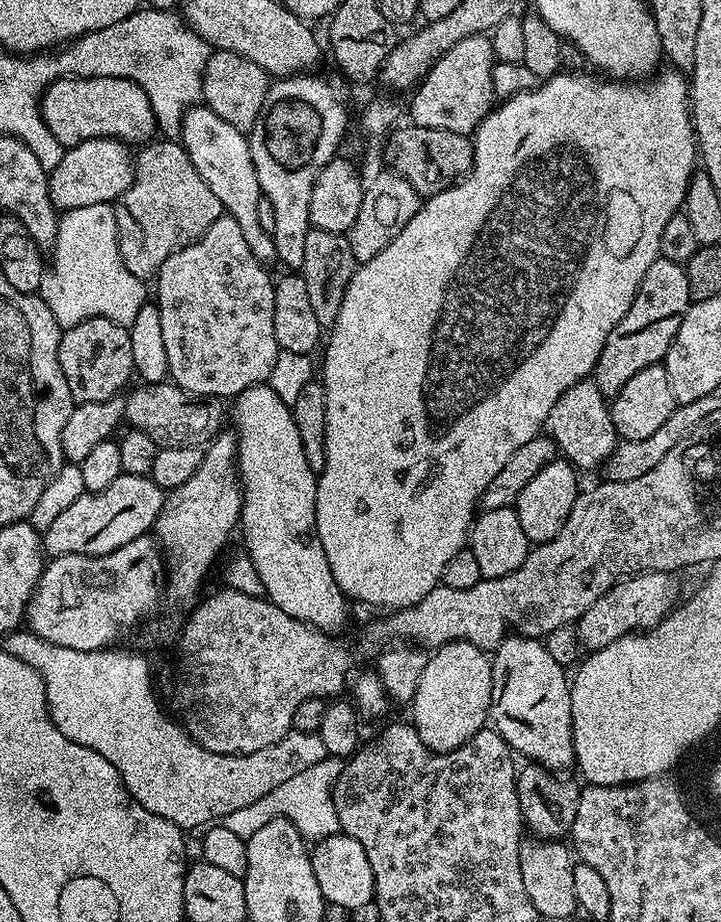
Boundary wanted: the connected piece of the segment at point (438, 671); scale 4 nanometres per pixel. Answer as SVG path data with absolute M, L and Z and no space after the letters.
M451 640L428 656L410 705L410 723L431 752L462 746L489 723L492 711L492 662L485 649L465 640Z

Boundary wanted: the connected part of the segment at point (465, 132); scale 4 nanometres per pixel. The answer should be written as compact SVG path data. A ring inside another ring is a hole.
M487 35L462 38L462 42L450 46L411 93L411 123L423 128L454 130L454 134L471 137L494 107L492 67L496 62L492 41Z

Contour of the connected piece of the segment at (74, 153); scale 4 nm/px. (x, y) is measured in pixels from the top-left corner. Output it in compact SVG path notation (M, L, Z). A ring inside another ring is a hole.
M98 138L75 144L60 156L48 178L48 189L57 209L112 204L132 185L134 152L125 141Z

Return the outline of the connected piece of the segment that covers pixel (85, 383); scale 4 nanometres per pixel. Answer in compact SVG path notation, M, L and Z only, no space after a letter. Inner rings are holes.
M90 318L86 322L78 322L78 326L63 329L58 342L58 362L62 366L62 374L66 374L66 386L70 386L70 394L76 404L102 402L119 397L129 387L128 379L133 379L134 376L134 354L130 350L128 329L118 326L118 322L110 322L110 318Z

